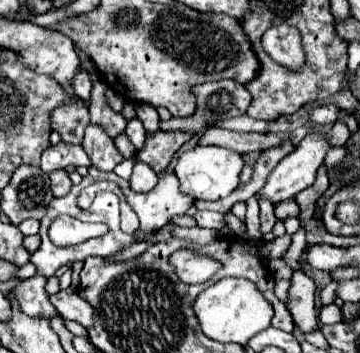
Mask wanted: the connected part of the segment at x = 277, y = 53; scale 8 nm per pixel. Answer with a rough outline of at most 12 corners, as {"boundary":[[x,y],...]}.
{"boundary":[[291,25],[263,35],[265,51],[289,69],[305,63],[301,35]]}

